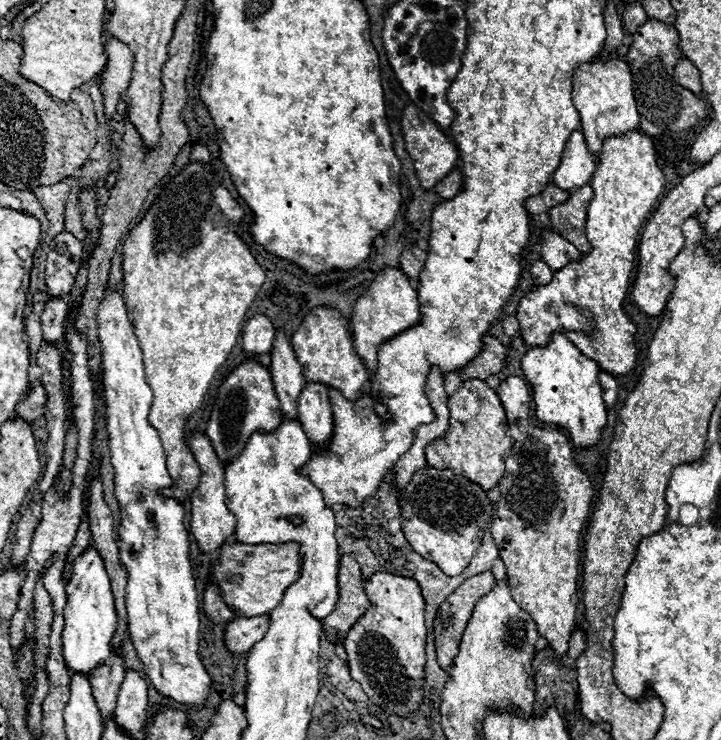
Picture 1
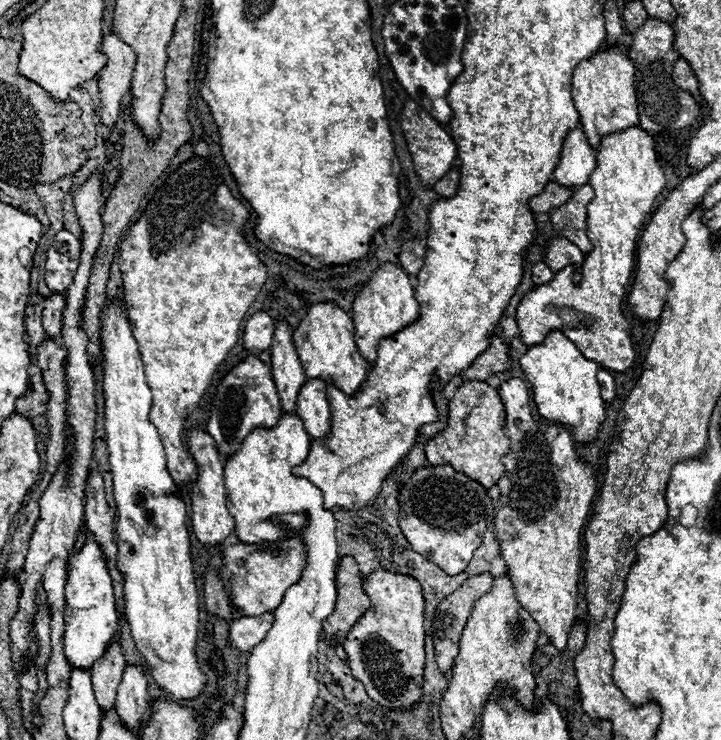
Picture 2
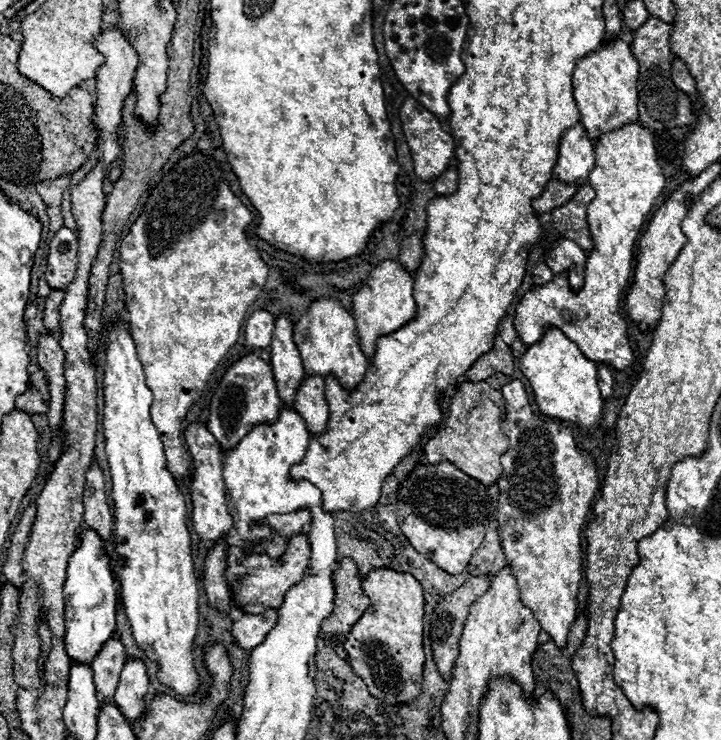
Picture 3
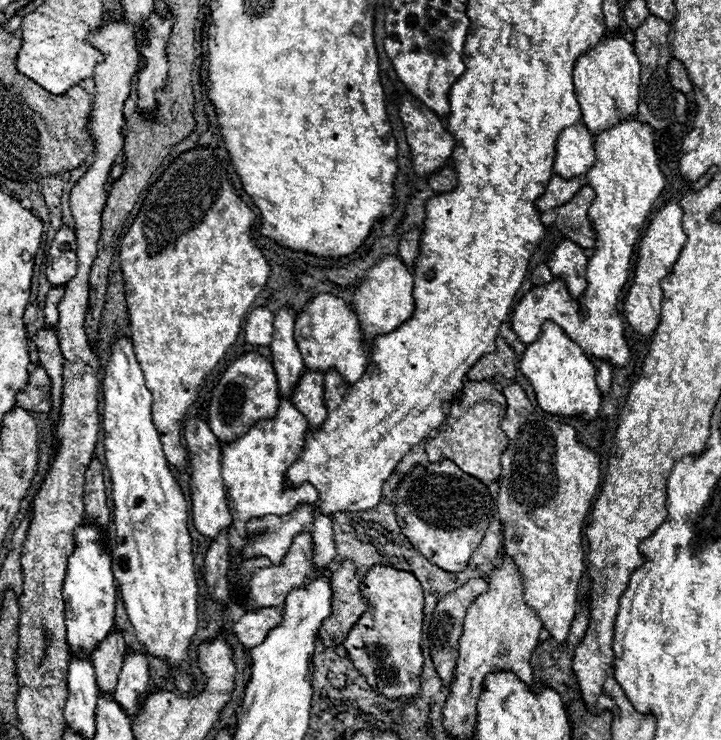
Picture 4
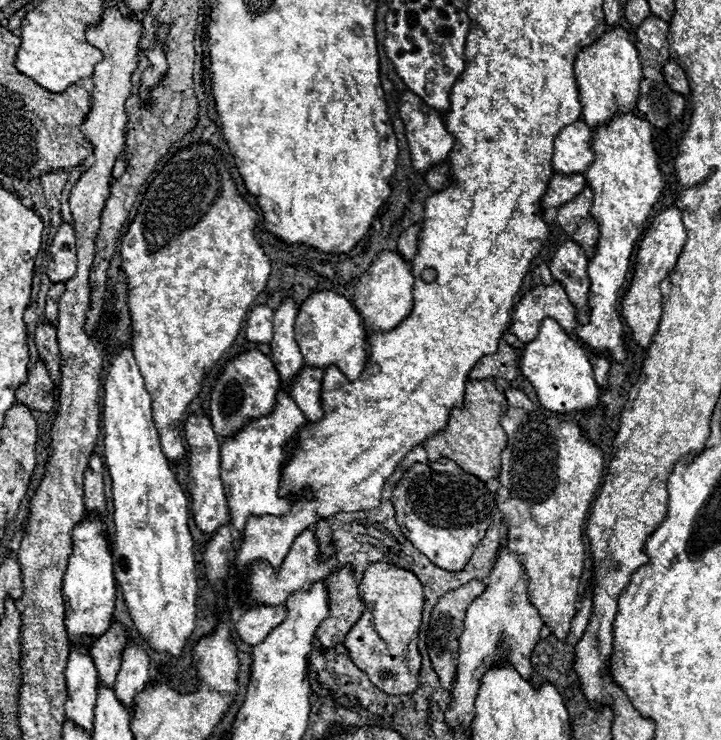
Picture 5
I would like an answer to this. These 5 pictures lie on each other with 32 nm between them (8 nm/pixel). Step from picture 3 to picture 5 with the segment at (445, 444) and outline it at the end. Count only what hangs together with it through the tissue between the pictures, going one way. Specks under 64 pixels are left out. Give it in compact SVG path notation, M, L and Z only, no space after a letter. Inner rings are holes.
M468 380L464 390L464 408L452 410L448 428L444 428L444 432L430 436L424 442L428 460L450 458L468 474L474 474L484 482L496 478L500 472L500 454L508 442L506 432L500 426L504 410L506 410L506 398L502 392L496 390L496 386L490 380Z

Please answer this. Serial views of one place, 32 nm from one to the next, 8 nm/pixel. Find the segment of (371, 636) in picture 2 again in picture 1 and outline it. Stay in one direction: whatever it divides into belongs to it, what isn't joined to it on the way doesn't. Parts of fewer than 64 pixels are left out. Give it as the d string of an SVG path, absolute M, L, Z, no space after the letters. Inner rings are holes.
M376 572L364 582L364 592L372 606L350 628L344 640L350 674L364 686L364 692L374 704L386 712L408 716L420 708L424 692L426 626L420 584L406 576Z

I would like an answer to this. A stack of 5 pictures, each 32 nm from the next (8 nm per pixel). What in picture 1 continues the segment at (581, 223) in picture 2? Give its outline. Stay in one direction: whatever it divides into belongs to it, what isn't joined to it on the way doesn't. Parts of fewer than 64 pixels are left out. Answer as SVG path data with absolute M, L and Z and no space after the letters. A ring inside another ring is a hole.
M586 184L584 188L574 190L564 204L558 204L548 212L554 232L564 236L568 242L572 242L582 254L590 252L592 248L586 238L586 208L592 196L594 192Z

